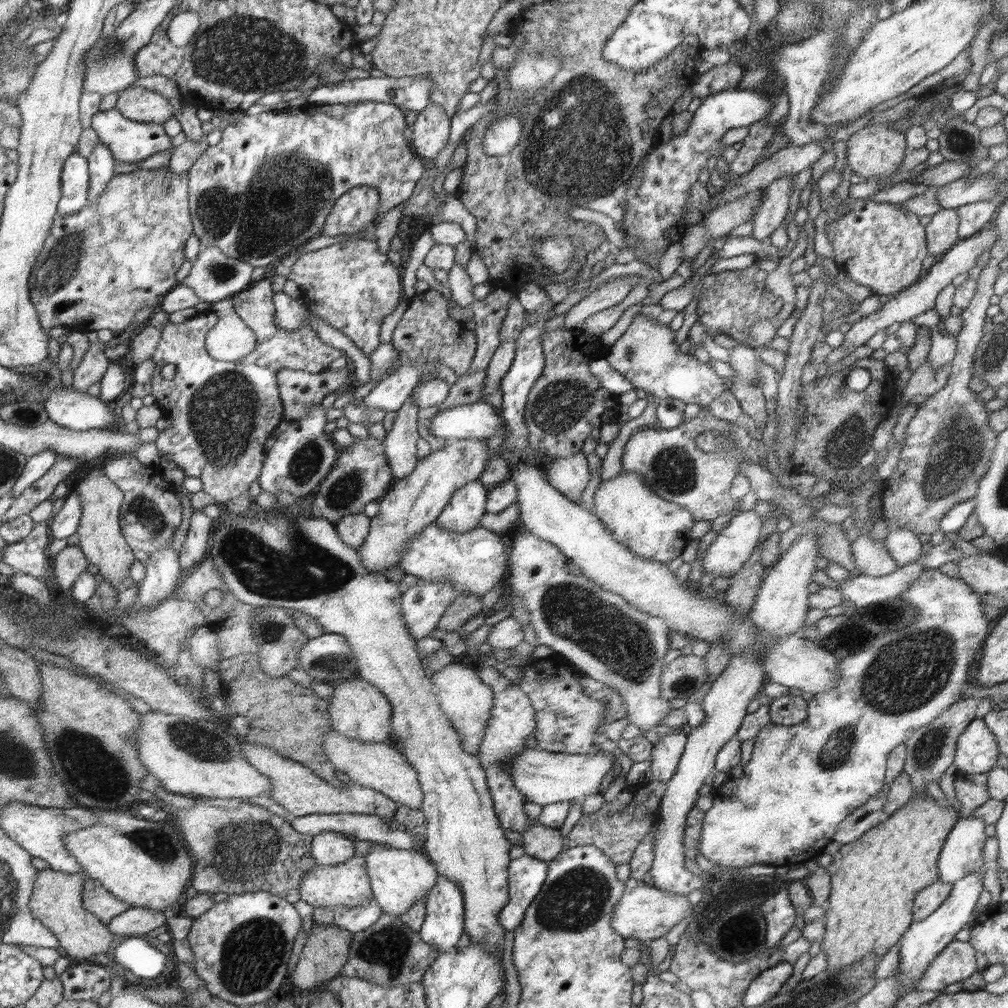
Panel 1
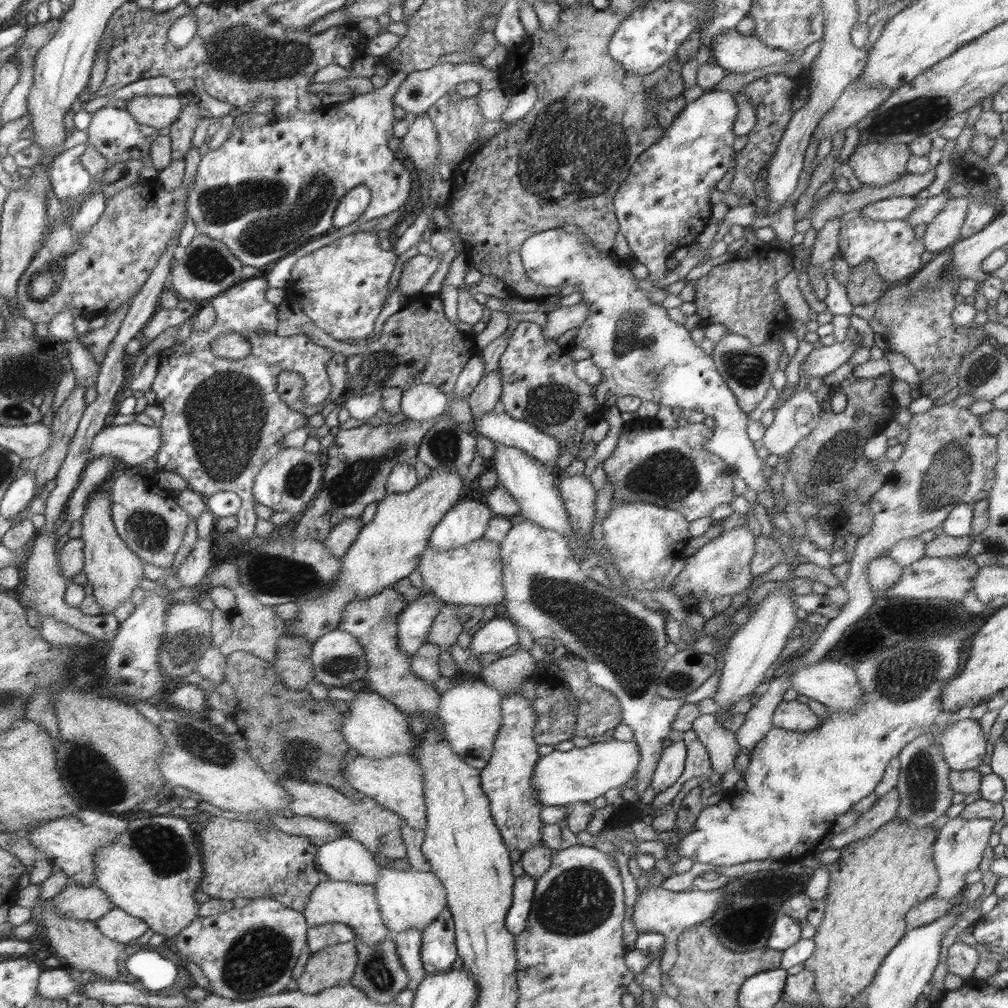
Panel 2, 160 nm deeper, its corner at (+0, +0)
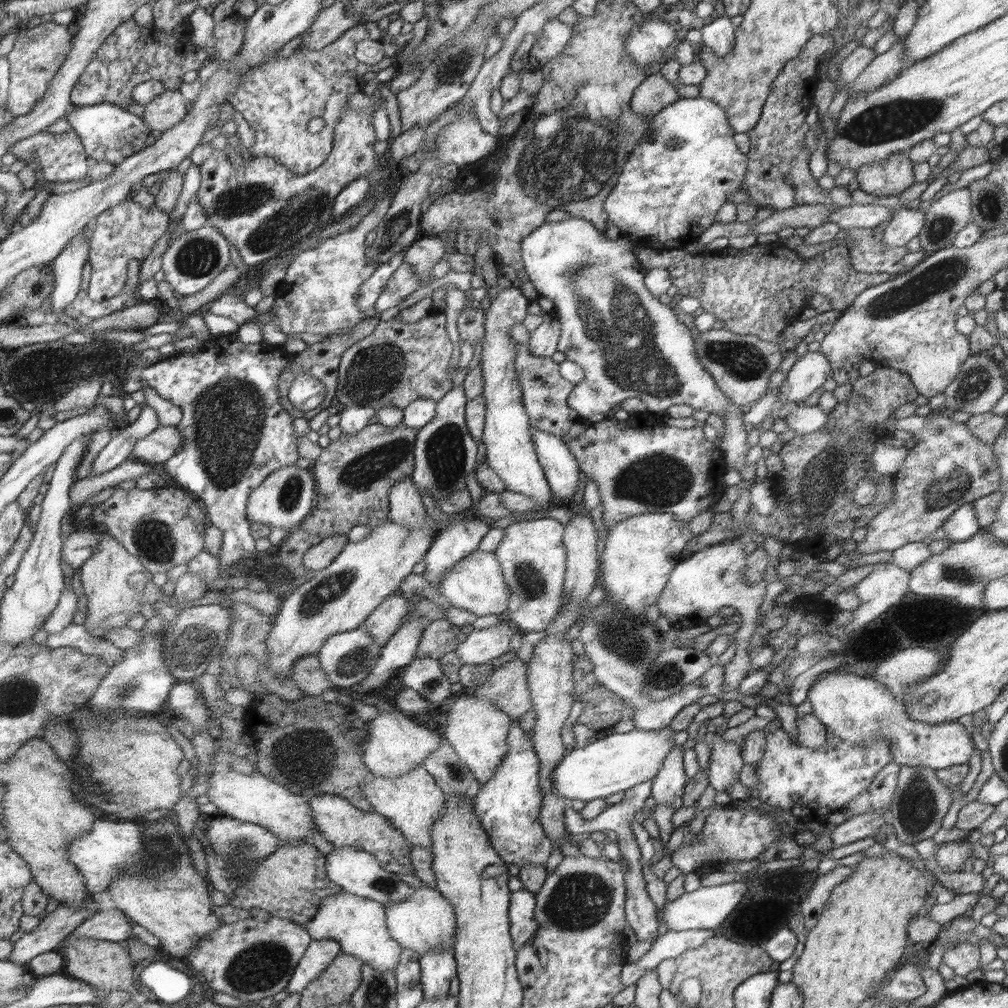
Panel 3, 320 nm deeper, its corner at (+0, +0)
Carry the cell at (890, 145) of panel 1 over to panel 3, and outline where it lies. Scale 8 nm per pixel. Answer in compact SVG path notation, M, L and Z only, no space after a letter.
M907 153L893 154L855 172L860 189L874 197L898 195L915 184L913 162Z

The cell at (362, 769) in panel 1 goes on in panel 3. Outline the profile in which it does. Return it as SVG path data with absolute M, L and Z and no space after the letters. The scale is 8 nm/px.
M421 765L402 776L384 778L376 776L362 784L363 794L373 805L373 810L389 818L408 839L411 846L431 848L433 841L433 824L445 812L447 796L435 783L435 778Z

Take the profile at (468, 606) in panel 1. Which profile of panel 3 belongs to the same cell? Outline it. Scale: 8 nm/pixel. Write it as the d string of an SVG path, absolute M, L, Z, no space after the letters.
M447 619L432 620L421 636L417 648L417 658L436 658L437 660L455 651L459 643L456 636L461 633L461 626L453 625Z

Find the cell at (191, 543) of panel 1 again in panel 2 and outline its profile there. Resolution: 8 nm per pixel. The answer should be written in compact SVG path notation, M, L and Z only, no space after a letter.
M198 538L194 549L177 571L177 579L183 587L197 587L205 580L205 576L215 565L210 555L211 546L211 538L206 540Z

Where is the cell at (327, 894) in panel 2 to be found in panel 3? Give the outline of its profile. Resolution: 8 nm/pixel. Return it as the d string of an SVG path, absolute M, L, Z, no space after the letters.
M343 891L338 895L326 897L318 908L319 912L314 915L314 919L306 924L309 935L313 936L312 940L338 941L341 952L359 958L378 972L395 970L402 961L403 947L389 933L386 926L386 909L380 903Z

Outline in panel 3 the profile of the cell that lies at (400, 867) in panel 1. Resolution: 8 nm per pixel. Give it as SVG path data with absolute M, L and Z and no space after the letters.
M434 885L425 886L423 889L414 890L408 899L388 905L386 926L402 947L414 950L420 956L433 948L453 947L456 937L455 909L446 898L442 897L442 893L434 888Z

